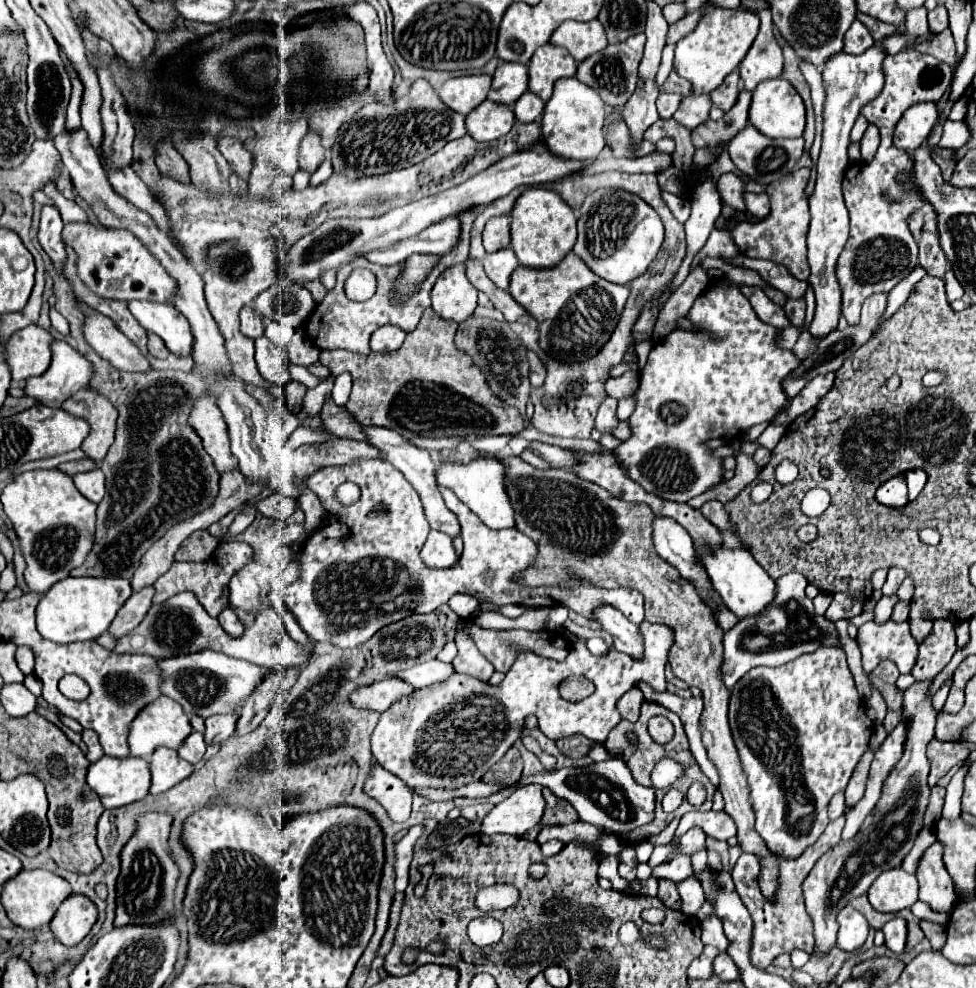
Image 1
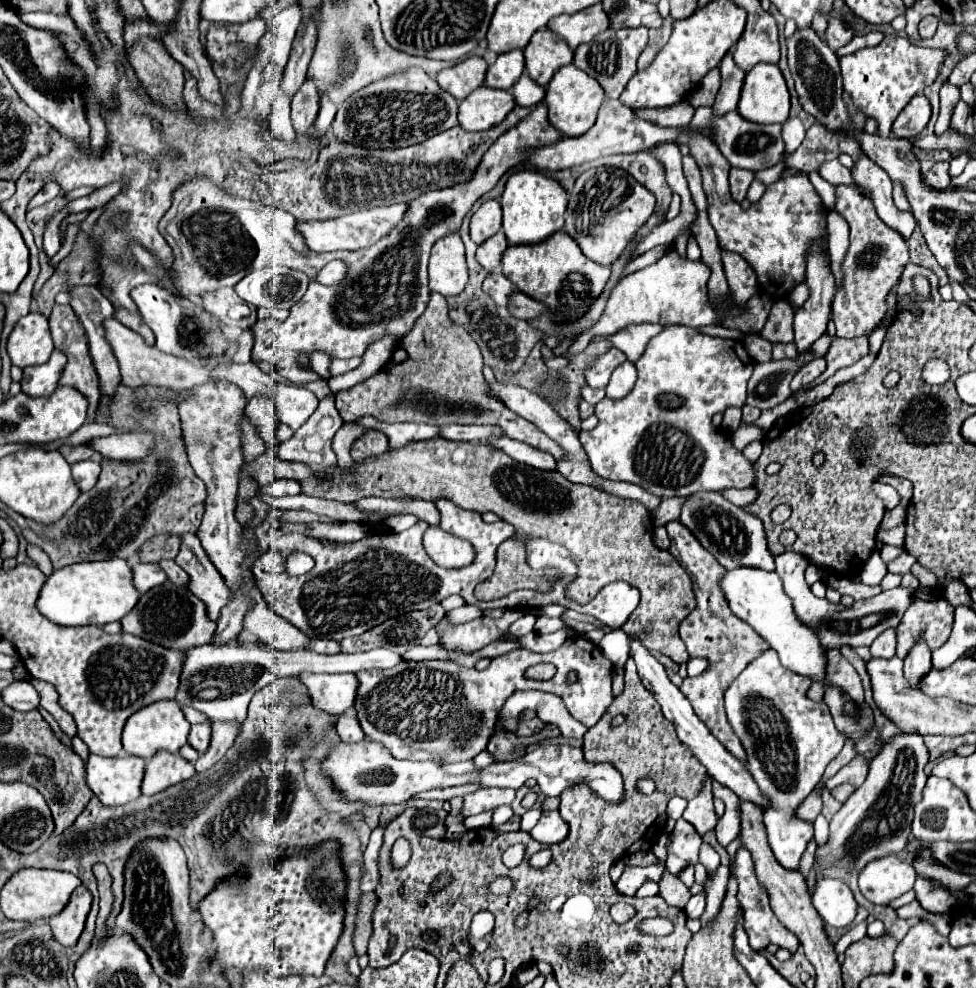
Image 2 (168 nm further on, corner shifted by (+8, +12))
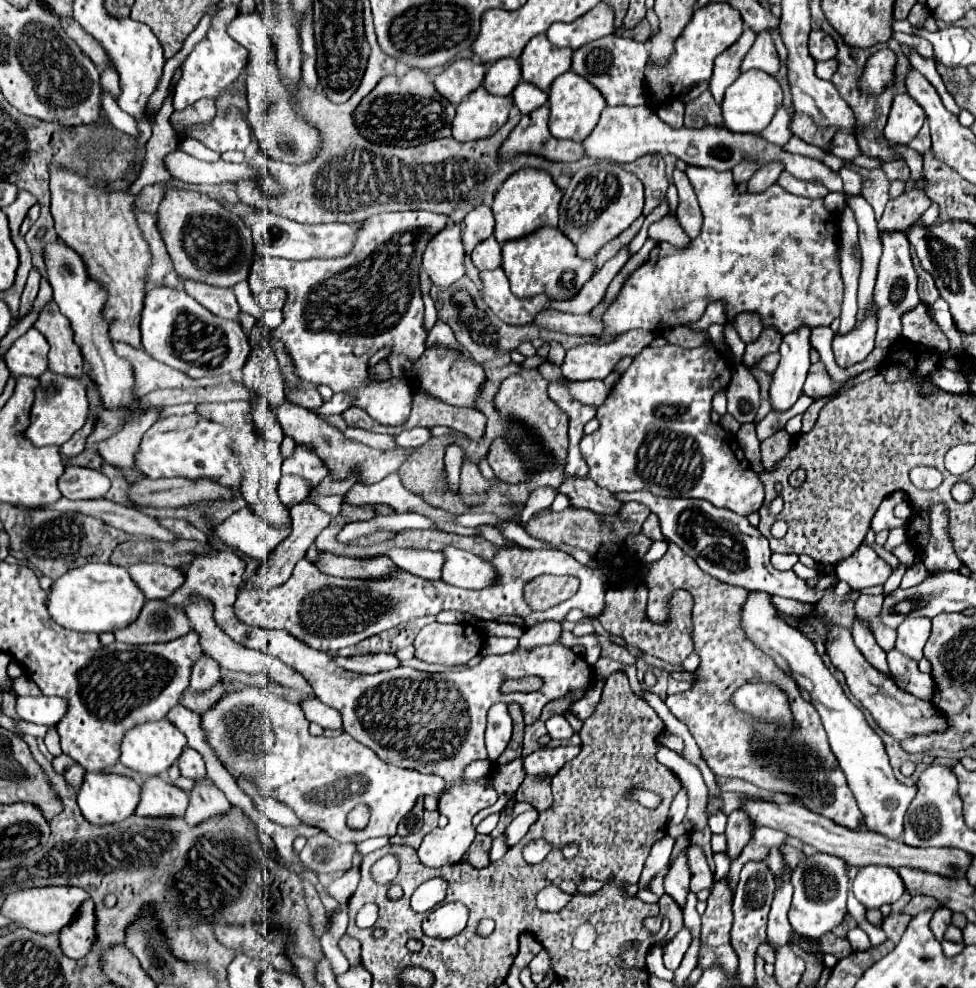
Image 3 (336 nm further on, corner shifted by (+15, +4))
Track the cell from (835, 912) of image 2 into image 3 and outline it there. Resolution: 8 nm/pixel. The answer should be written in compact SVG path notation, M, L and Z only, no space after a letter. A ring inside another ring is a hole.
M816 853L812 857L802 857L798 867L792 871L792 907L788 911L788 921L792 929L810 939L818 939L820 935L832 931L846 915L846 899L850 889L850 877L846 861L840 861L840 857L832 857L828 853Z

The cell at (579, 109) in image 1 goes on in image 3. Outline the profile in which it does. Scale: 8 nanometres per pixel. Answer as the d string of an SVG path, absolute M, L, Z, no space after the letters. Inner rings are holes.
M566 71L552 83L552 87L548 89L548 101L550 101L550 133L558 139L570 139L578 143L592 133L602 109L606 107L602 93L590 81L572 71Z

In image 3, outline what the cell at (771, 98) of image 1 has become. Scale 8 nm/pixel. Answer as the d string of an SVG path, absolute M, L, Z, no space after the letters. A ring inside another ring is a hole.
M746 71L726 89L724 101L720 105L724 127L732 133L762 133L780 105L782 105L782 89L778 81L764 71Z

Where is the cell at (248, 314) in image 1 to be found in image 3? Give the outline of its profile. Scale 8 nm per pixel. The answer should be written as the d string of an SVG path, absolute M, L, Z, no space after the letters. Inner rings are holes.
M182 279L182 283L184 283L184 291L188 295L192 295L208 311L212 311L212 313L216 313L218 317L224 317L224 319L238 319L240 307L236 303L232 289L202 285L200 281L192 281L192 279Z

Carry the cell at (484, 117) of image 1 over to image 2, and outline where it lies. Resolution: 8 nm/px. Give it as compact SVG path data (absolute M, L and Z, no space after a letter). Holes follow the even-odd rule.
M481 85L459 103L459 125L465 131L491 129L499 125L513 107L515 101L509 91Z

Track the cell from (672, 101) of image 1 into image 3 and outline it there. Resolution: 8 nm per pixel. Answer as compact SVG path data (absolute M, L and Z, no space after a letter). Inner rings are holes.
M710 1L706 7L696 9L692 19L684 27L682 35L676 39L676 51L670 57L668 65L666 67L650 65L644 71L652 97L654 97L654 103L676 101L682 97L686 87L700 83L700 81L708 81L712 75L714 59L742 35L742 29L744 29L744 23L742 23L740 13L736 9L732 9L728 3Z

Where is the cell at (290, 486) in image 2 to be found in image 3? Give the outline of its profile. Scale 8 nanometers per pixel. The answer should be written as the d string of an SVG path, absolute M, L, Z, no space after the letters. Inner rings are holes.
M284 475L280 481L282 481L280 483L280 499L284 499L286 503L300 503L308 497L308 481L304 481L302 477ZM296 493L298 493L298 497L296 497Z

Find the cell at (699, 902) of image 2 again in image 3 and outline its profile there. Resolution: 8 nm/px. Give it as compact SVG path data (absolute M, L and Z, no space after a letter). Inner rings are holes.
M682 929L670 943L666 943L666 947L662 949L666 969L676 971L676 969L680 967L680 961L682 961L682 957L684 957L684 953L686 953L690 941L692 941L690 931L688 931L688 929Z

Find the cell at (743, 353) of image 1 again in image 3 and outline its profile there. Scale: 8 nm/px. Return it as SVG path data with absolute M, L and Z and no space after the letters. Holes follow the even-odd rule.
M664 345L664 347L644 347L632 361L632 365L620 375L618 383L612 387L608 399L604 401L604 405L598 407L598 413L596 417L600 419L600 429L594 431L592 435L584 435L582 443L580 443L580 449L582 449L582 455L590 467L590 479L596 481L598 487L602 489L608 489L612 493L620 493L620 491L640 491L640 489L648 489L652 491L654 495L662 495L662 497L694 497L694 499L704 499L704 501L710 501L712 505L716 507L722 507L722 509L730 509L734 513L740 513L740 515L750 515L750 513L756 513L760 509L760 505L764 503L764 487L762 487L762 481L758 479L758 475L750 469L748 465L748 459L744 455L736 455L738 451L738 445L722 445L728 435L726 431L712 423L710 419L710 409L712 409L712 395L720 389L724 389L726 385L730 383L730 365L710 347L696 347L696 349L684 349L684 347L678 347L678 345Z

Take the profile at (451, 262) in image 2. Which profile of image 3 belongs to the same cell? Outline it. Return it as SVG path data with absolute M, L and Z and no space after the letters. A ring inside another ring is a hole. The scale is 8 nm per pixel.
M452 223L446 225L440 233L436 233L428 243L422 257L422 265L432 283L448 287L466 273L464 267L466 251L460 235L462 235L460 223Z

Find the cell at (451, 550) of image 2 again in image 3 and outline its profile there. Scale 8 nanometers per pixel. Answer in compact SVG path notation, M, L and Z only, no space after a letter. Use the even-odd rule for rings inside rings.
M452 545L444 549L444 555L446 563L442 569L442 581L462 589L484 589L498 583L498 571L490 565L490 561Z

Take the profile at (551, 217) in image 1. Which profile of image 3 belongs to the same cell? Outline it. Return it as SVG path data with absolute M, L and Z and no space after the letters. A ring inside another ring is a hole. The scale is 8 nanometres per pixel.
M524 167L520 171L512 173L502 183L502 187L498 189L494 203L492 203L492 211L494 211L494 219L496 219L494 237L498 239L498 243L504 243L508 239L518 239L518 237L538 229L538 225L556 227L560 199L562 199L562 191L556 187L556 183L552 181L548 171Z

